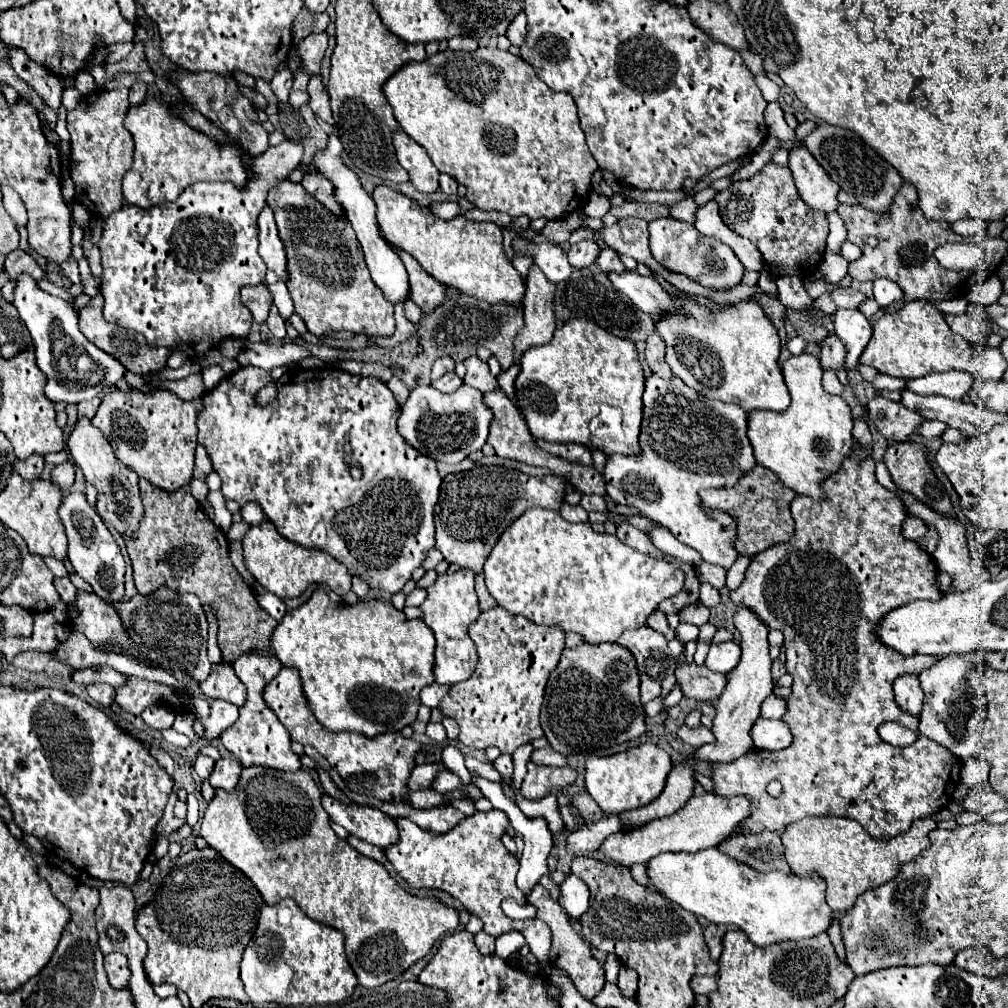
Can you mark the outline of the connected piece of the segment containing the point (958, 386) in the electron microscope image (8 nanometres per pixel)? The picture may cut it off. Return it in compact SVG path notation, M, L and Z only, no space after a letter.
M936 372L916 380L908 380L906 388L916 394L940 394L952 400L962 400L972 390L972 374L968 372Z

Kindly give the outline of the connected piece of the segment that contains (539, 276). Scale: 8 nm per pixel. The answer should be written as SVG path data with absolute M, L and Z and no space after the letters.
M532 266L526 276L526 294L524 294L524 318L526 328L516 336L514 360L520 360L520 354L528 346L546 344L552 340L556 320L552 312L554 284L544 278L544 272L538 266Z

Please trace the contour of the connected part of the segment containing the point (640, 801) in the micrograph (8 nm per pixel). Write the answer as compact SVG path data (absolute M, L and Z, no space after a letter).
M646 742L606 758L588 758L584 782L588 794L602 808L604 814L620 814L626 810L642 808L656 800L664 790L664 782L670 770L672 770L670 756L662 748Z

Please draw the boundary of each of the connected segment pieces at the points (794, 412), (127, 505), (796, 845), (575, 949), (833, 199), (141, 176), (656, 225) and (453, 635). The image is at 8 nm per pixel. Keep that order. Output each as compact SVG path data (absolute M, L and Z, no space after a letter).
M800 354L790 356L782 364L782 374L790 392L790 406L786 412L752 410L748 412L748 440L754 448L756 462L770 468L784 486L796 494L808 494L822 498L818 482L836 474L842 466L844 456L852 452L852 410L840 396L832 396L822 388L822 366L818 356Z
M80 418L76 422L76 428L72 430L68 442L68 452L80 466L84 478L96 486L98 490L98 504L96 510L102 516L102 520L120 536L134 536L140 528L140 518L144 516L144 506L140 500L140 488L138 488L138 476L132 474L112 452L112 446L104 438L104 434L90 424L90 420Z
M804 818L786 826L782 832L782 844L790 870L794 874L808 874L812 870L818 872L828 884L828 906L834 912L844 914L862 892L886 884L896 876L900 864L914 860L922 850L926 850L930 846L928 832L934 828L938 828L936 820L918 818L912 822L910 830L888 840L876 840L870 838L858 822L848 818Z
M540 884L532 890L532 894L528 896L528 900L538 908L538 918L544 920L544 922L550 926L550 930L552 930L550 962L556 964L556 966L560 966L560 968L564 968L564 970L570 974L570 978L572 978L576 990L578 990L586 1000L592 1000L592 998L602 990L602 986L604 986L606 980L604 968L602 968L602 964L592 956L590 944L588 944L586 940L582 940L582 938L574 932L574 928L570 926L570 920L568 920L566 912L562 910L562 906L560 906L556 900L552 900L550 894L548 894L548 890L544 890Z
M806 148L790 150L788 168L792 170L792 176L802 200L812 210L818 210L824 214L838 210L840 186L832 182L832 178L824 172L824 168L812 158L812 154Z
M160 96L146 98L140 106L132 106L124 120L126 130L134 138L134 164L126 172L122 190L126 202L148 208L160 202L174 202L178 194L200 180L206 182L232 182L234 186L246 184L246 170L240 154L232 146L216 146L214 138L188 126L180 116L174 116L172 104Z
M656 218L650 222L648 230L650 230L652 256L664 268L668 268L672 272L688 274L692 280L700 282L702 286L710 286L710 288L726 288L726 286L740 284L744 266L740 264L740 260L736 258L732 248L728 248L726 244L722 244L718 240L704 242L704 236L694 228L694 224L680 222L674 218Z
M460 568L454 574L442 574L436 578L436 582L426 590L428 596L422 602L422 620L430 626L430 630L436 636L436 664L434 674L438 684L456 684L464 682L472 676L472 670L478 662L476 646L468 638L468 626L480 618L482 610L478 606L478 598L474 592L474 572L468 568Z

